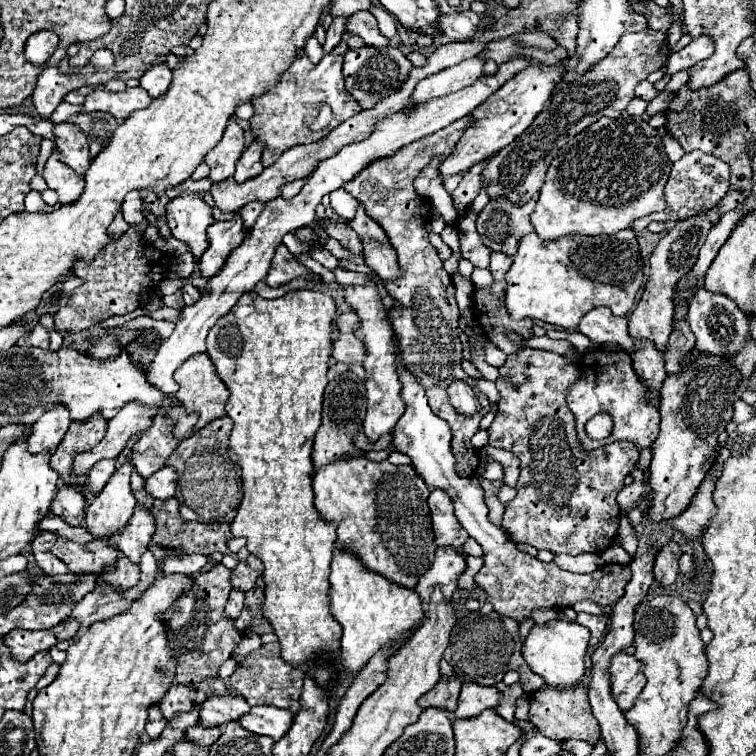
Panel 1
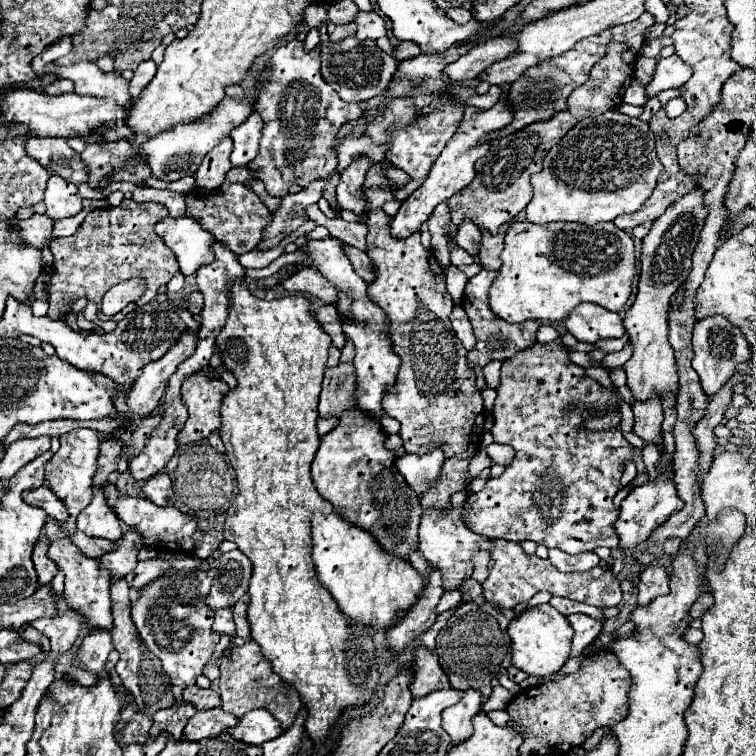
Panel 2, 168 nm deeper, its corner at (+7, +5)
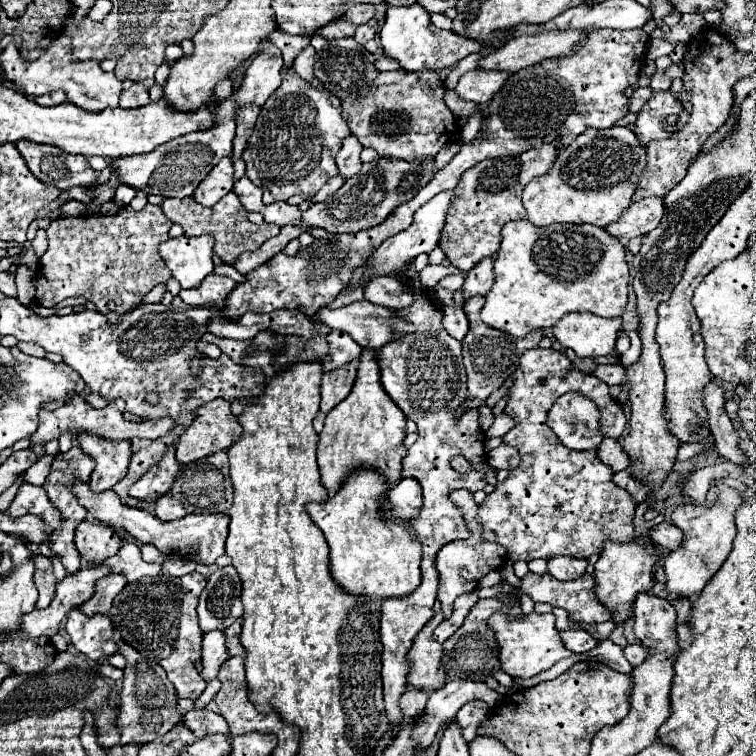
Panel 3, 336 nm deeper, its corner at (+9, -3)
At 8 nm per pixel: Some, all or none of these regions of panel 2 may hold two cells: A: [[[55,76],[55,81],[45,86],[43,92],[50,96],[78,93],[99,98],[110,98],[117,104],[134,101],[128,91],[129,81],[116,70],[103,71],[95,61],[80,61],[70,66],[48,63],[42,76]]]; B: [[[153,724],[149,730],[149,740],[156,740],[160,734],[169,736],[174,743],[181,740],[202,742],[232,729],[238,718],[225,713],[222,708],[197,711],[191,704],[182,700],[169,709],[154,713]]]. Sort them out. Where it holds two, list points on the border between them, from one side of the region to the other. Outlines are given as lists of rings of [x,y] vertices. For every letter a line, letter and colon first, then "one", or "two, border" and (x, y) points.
A: two, border (55, 78), (67, 78), (75, 91)
B: two, border (196, 710), (182, 731), (183, 739)

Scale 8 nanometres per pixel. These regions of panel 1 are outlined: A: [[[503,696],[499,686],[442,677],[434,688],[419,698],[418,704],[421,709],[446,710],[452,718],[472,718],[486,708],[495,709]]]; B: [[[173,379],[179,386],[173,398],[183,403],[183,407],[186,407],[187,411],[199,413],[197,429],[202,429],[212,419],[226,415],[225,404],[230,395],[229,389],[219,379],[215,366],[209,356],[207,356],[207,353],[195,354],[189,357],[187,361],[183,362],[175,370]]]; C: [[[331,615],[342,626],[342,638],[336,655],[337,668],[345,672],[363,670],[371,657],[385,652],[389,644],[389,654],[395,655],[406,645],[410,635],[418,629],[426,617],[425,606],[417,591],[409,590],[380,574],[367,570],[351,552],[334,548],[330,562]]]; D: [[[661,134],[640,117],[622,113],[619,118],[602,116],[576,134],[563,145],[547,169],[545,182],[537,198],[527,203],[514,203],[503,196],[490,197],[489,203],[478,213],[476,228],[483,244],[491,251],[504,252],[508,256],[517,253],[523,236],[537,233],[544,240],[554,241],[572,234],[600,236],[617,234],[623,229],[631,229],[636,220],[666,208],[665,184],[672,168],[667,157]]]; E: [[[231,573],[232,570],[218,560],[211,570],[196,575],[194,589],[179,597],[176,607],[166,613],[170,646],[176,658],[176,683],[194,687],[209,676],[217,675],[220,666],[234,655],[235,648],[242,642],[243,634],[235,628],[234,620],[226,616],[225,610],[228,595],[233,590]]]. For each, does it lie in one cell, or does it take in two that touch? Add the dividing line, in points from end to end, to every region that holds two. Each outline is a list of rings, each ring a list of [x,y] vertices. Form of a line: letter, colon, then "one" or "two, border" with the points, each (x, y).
A: two, border (462, 681), (457, 704), (452, 715)
B: one
C: one
D: two, border (537, 198), (529, 216), (530, 224), (534, 231)
E: one

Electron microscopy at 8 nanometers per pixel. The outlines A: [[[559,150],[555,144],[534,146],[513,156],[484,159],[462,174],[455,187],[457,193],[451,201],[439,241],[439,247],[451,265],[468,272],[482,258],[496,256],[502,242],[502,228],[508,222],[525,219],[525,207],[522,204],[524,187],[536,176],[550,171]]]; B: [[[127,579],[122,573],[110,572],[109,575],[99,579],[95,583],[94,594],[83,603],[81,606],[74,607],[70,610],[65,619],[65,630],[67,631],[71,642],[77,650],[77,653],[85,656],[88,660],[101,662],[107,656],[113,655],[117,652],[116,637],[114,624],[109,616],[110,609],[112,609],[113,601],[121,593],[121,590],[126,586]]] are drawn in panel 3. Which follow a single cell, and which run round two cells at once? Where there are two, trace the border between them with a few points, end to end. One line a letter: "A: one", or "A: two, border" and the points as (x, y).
A: one
B: two, border (80, 606), (87, 615), (95, 613), (108, 615)

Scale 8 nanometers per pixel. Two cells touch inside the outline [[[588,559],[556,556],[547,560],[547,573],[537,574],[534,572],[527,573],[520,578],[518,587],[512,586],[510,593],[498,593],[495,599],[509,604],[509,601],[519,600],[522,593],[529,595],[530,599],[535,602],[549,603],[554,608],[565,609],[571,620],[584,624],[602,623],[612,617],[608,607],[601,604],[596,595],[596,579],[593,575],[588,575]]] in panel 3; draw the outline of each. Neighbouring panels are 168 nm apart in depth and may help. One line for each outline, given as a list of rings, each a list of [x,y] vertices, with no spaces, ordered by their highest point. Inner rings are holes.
[[[556,556],[547,560],[547,569],[550,576],[558,581],[570,581],[584,575],[588,567],[588,559]]]
[[[529,572],[526,576],[520,578],[518,587],[512,586],[510,593],[496,594],[495,599],[509,604],[509,601],[519,600],[522,593],[524,593],[524,595],[529,595],[530,599],[533,599],[535,602],[549,603],[554,608],[565,609],[571,620],[584,624],[598,624],[610,620],[612,613],[608,607],[601,604],[601,601],[598,600],[595,587],[596,579],[593,575],[588,575],[588,573],[584,573],[578,579],[563,582],[550,576],[548,572],[543,574]]]

